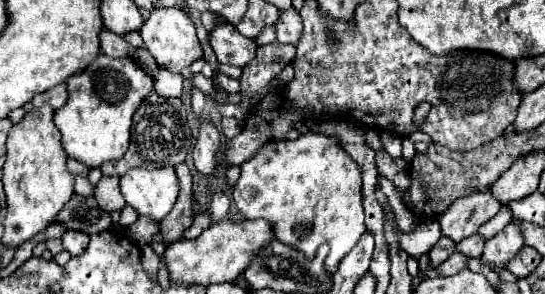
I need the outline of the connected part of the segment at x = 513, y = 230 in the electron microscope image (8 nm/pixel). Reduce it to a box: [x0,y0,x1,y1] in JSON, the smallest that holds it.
[480,226,524,268]

